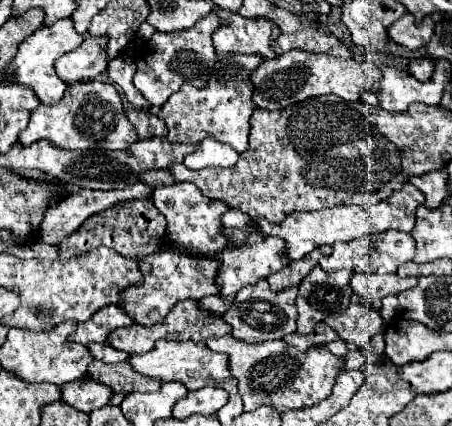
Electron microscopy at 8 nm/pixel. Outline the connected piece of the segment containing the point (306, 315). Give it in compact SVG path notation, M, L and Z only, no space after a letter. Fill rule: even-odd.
M314 266L298 286L298 334L310 334L328 314L340 314L348 308L352 296L350 276L352 272L344 268L324 272L320 266Z

